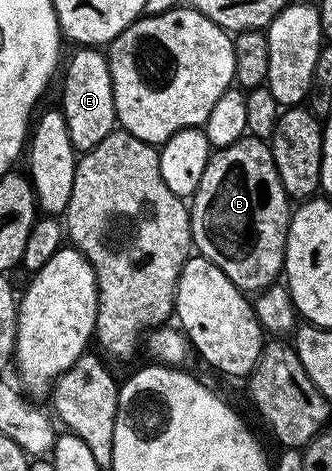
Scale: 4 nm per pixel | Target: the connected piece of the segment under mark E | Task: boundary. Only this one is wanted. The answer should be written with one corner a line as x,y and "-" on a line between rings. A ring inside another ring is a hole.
82,47
70,57
70,62
65,62
64,73
66,69
66,82
62,85
62,102
60,108
64,119
68,123
68,139
72,139
75,150
79,154
87,153
104,135
108,135
116,128
118,116
116,115
116,103
112,99
112,75
110,74
109,56
98,47

